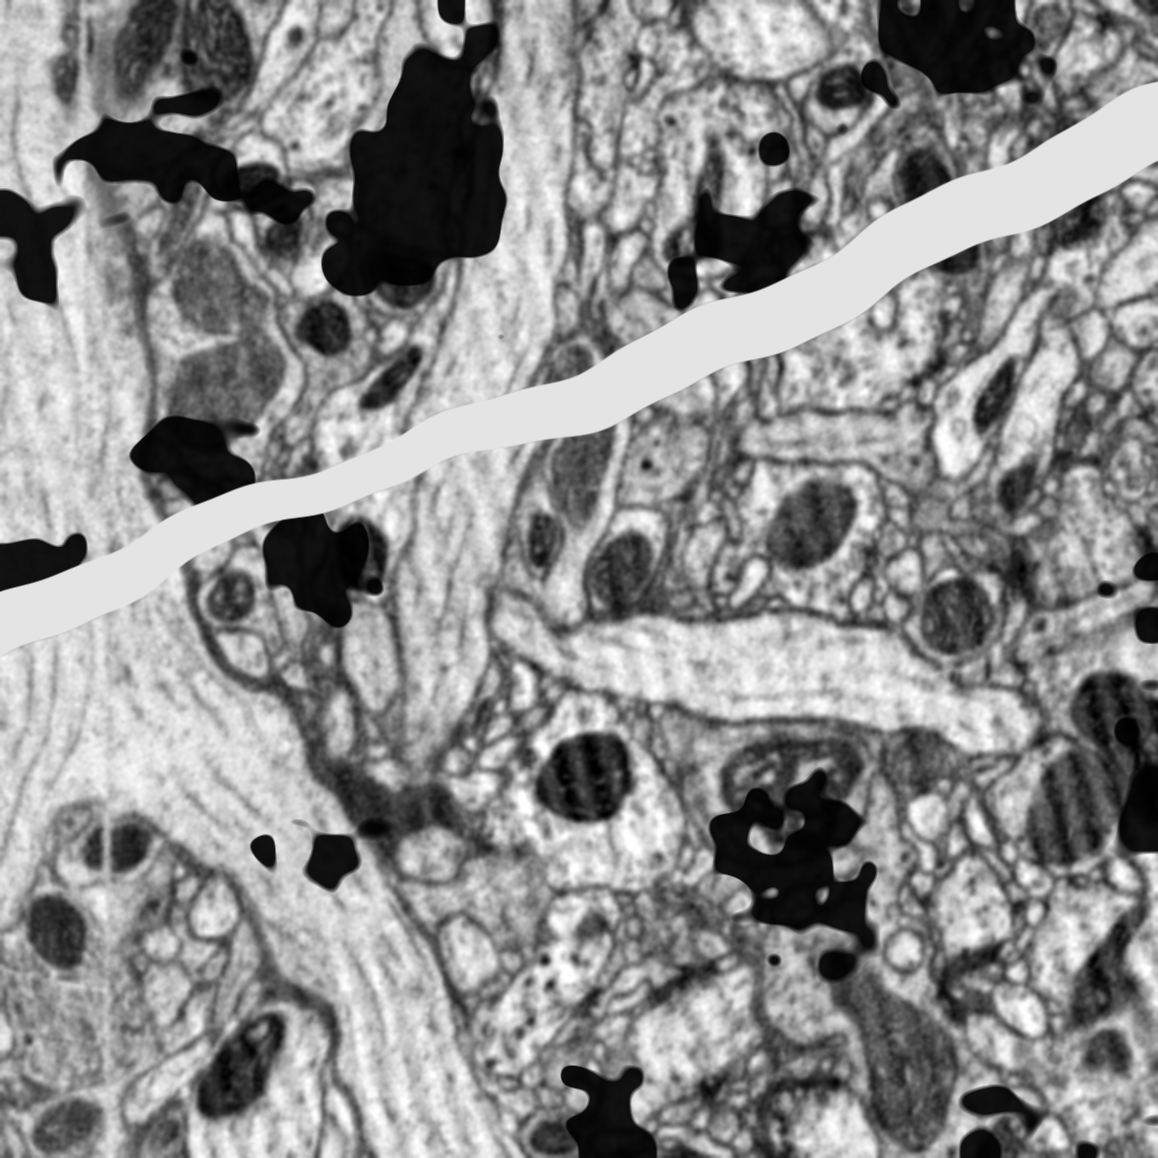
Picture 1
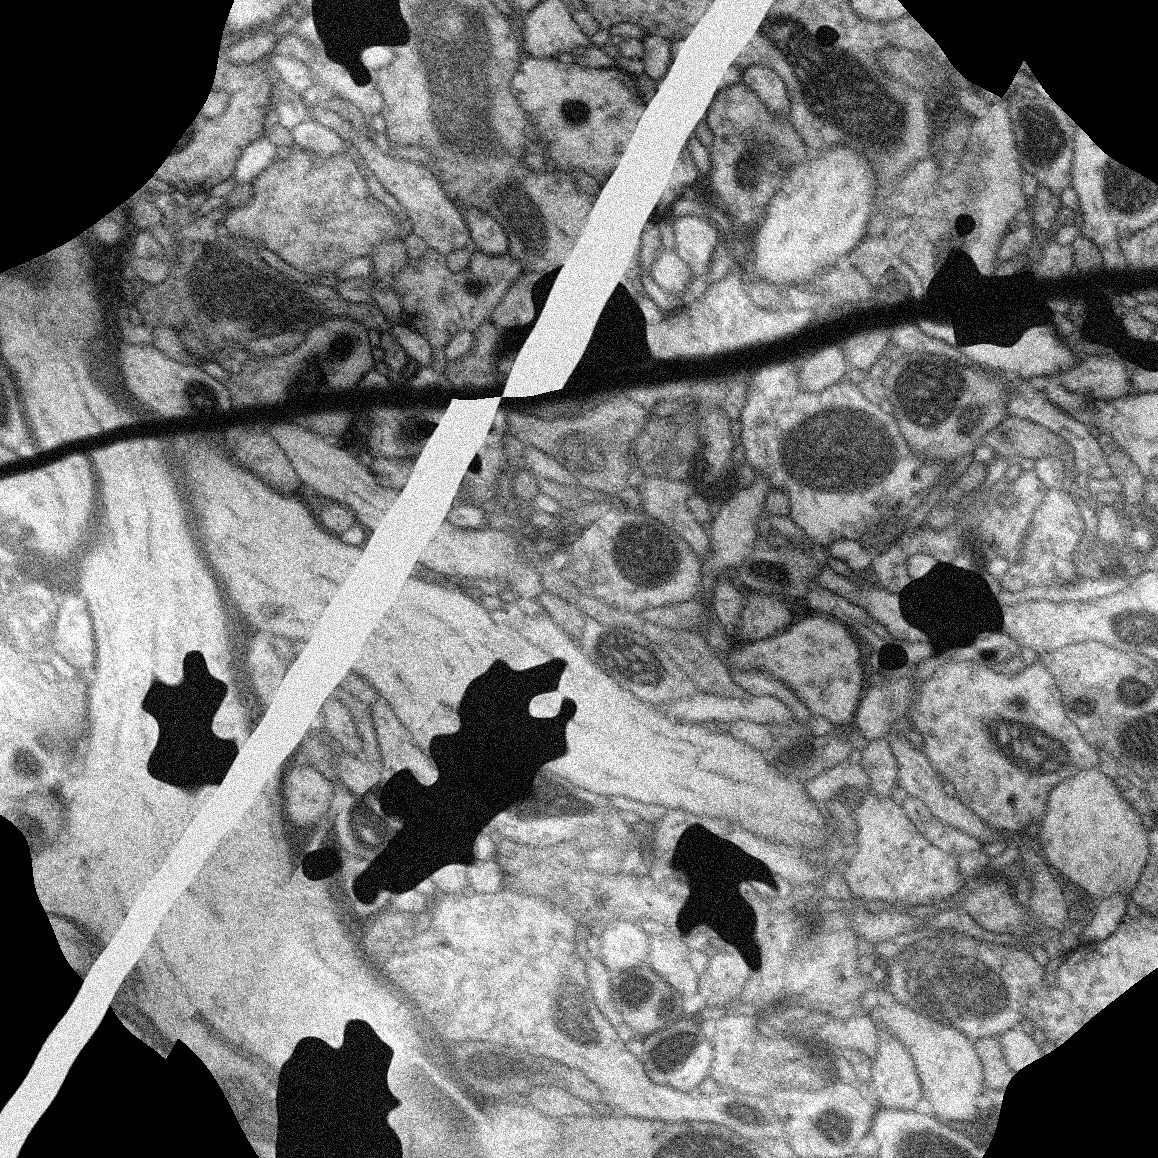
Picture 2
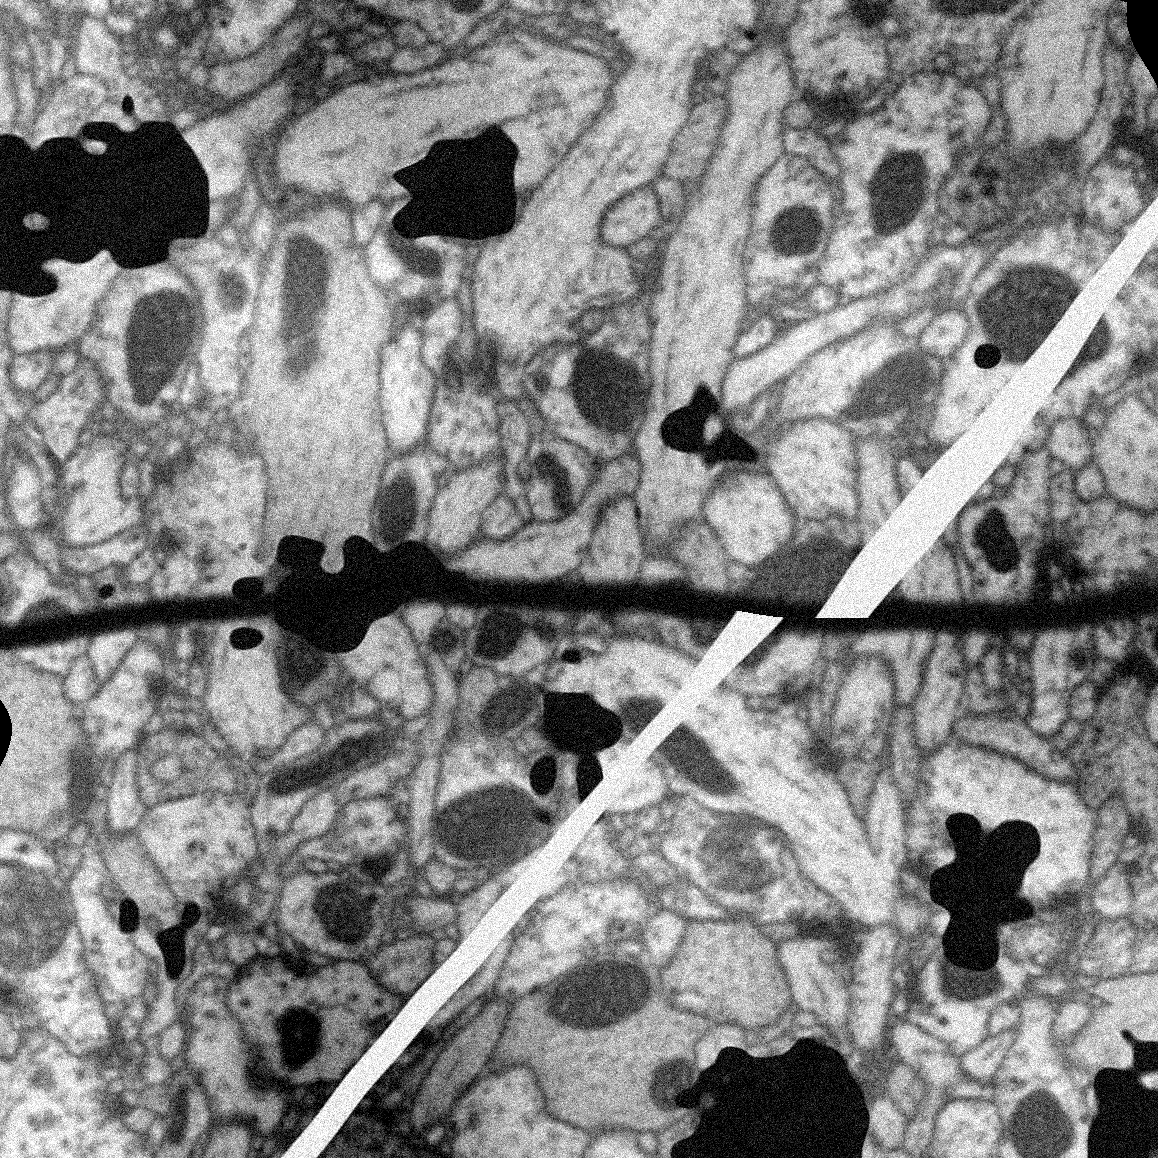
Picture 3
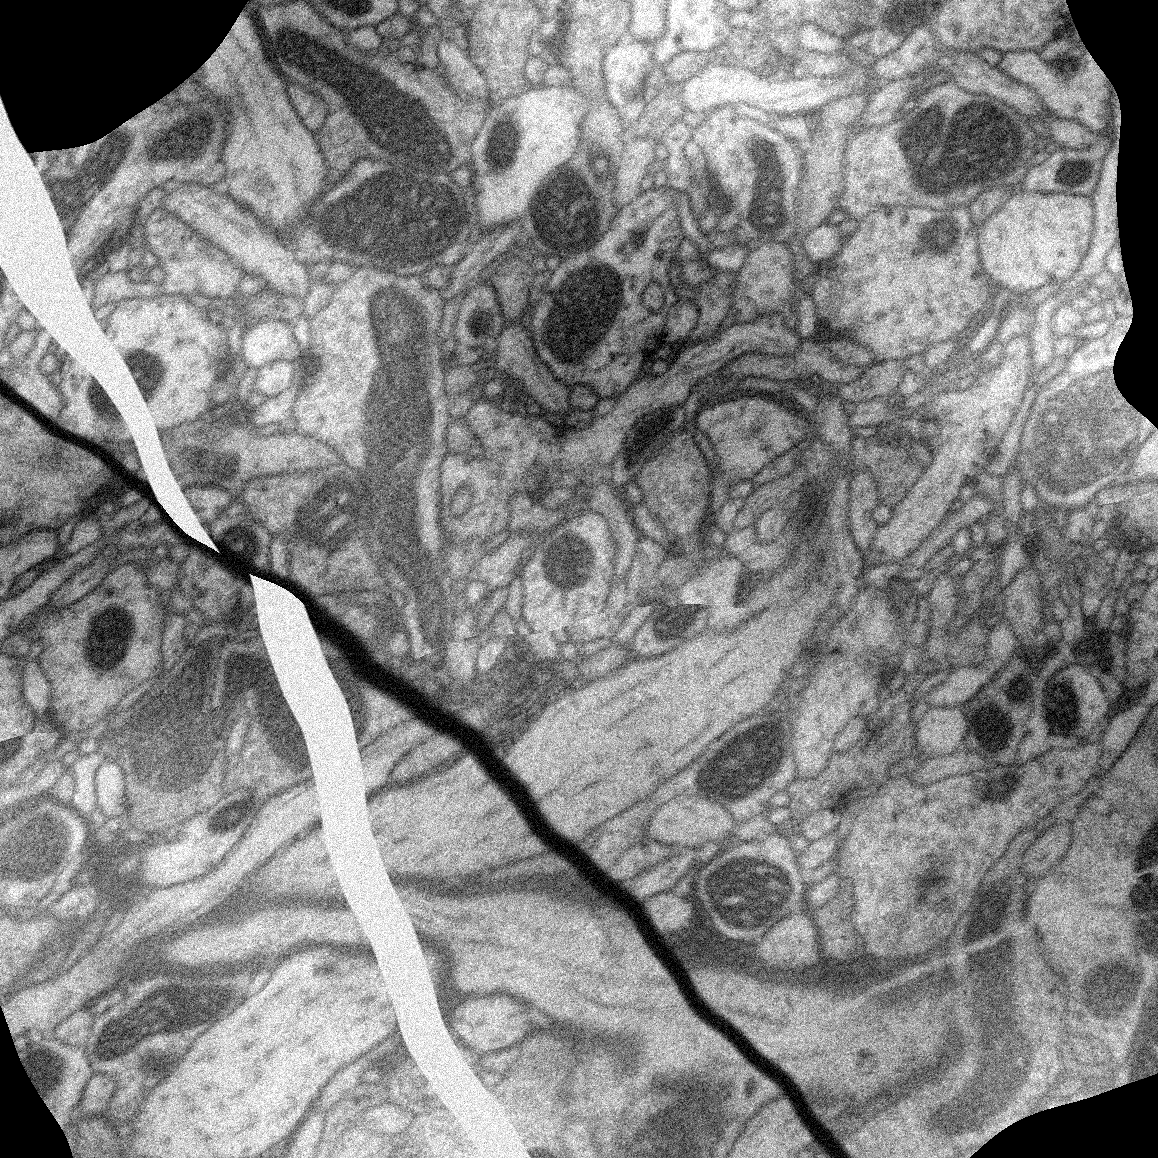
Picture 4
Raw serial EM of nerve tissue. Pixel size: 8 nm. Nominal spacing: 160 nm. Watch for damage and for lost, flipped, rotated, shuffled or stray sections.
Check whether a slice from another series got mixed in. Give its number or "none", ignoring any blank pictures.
3

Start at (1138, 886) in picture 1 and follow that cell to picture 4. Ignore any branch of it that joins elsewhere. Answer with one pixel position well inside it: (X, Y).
(210, 213)

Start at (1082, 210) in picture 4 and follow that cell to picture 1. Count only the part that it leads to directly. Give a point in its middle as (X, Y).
(753, 33)

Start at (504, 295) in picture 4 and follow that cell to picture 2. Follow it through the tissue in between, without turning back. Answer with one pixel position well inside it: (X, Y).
(952, 241)

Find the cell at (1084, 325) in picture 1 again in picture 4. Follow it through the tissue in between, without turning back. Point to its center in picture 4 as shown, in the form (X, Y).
(627, 66)

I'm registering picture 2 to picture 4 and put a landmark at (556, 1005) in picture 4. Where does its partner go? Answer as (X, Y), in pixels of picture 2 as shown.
(118, 691)

